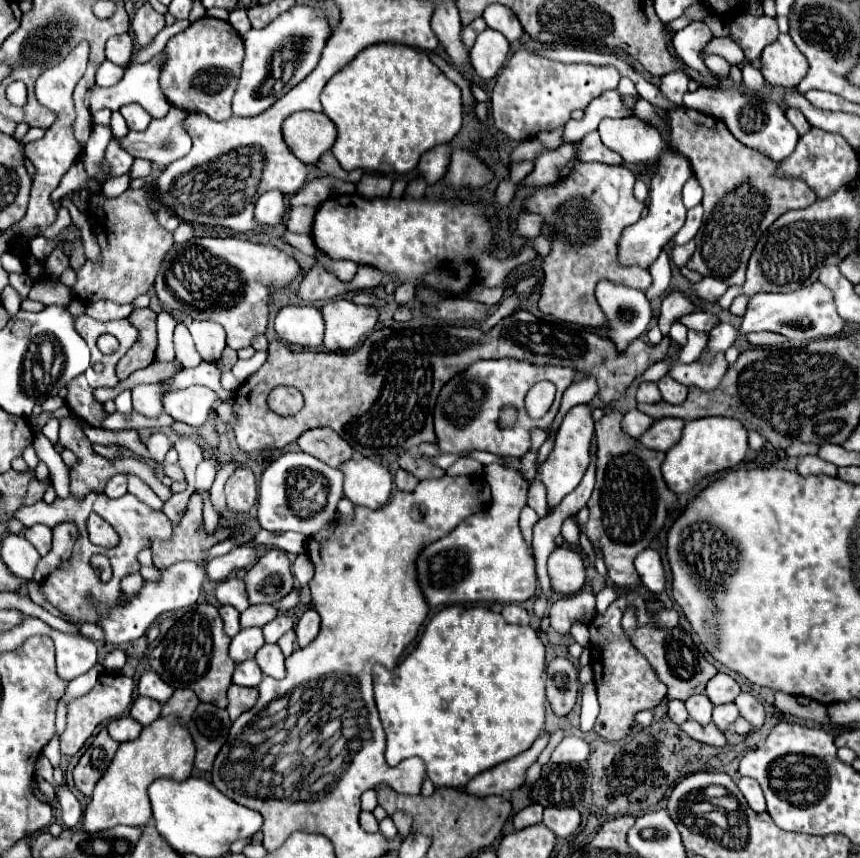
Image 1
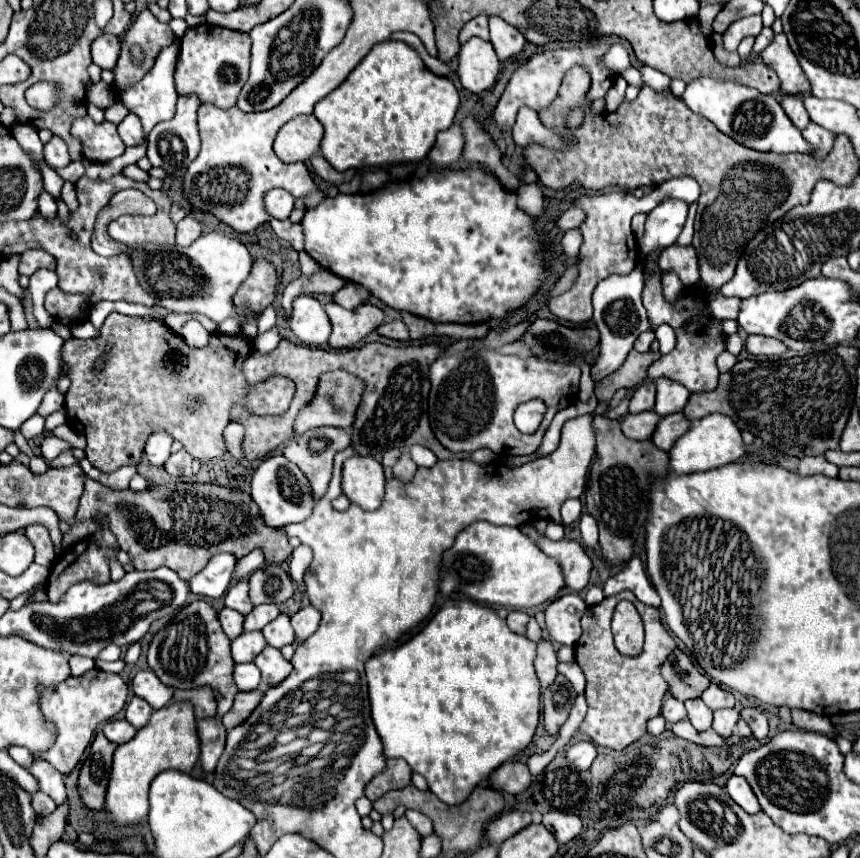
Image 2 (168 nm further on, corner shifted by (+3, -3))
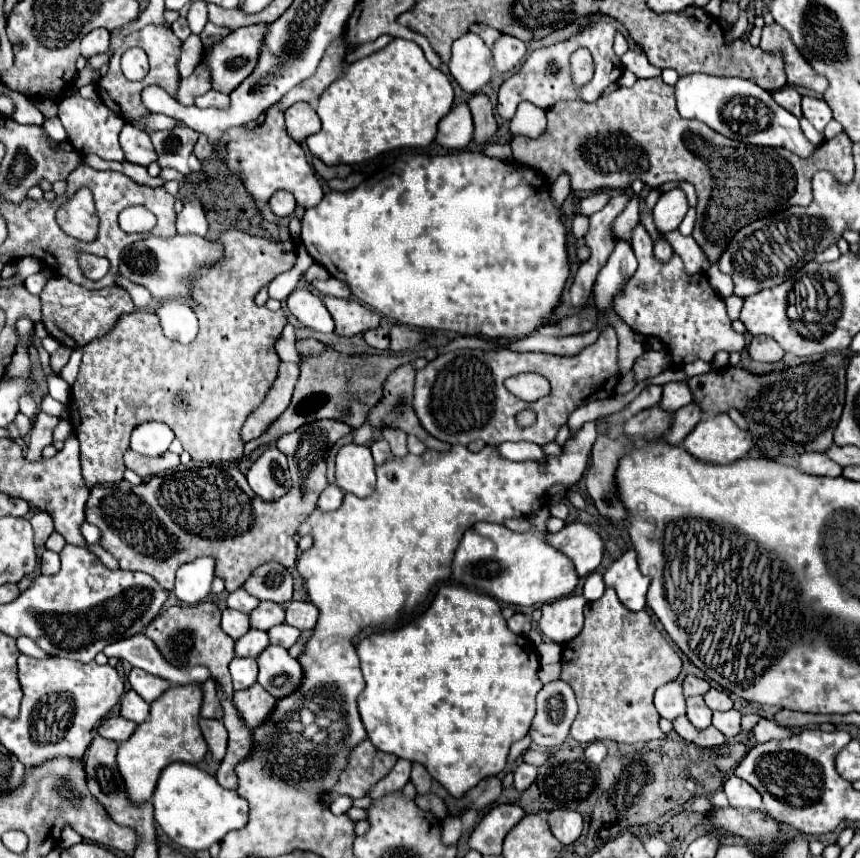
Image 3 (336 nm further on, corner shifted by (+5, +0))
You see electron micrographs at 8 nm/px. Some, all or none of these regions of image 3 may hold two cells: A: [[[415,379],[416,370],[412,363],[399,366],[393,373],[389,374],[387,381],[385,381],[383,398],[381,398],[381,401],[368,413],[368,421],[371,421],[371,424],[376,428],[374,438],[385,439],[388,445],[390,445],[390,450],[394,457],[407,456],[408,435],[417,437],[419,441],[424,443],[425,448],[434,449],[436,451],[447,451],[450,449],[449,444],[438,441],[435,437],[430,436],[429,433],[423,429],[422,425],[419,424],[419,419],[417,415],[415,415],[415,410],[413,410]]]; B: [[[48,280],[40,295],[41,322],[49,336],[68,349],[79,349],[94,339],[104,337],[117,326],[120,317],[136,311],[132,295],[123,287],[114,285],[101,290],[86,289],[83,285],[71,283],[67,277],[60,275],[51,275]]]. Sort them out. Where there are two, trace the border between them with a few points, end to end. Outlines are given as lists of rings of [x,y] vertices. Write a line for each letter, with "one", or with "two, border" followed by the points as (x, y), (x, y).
A: two, border (408, 434), (400, 428), (385, 426), (381, 430), (382, 437)
B: one

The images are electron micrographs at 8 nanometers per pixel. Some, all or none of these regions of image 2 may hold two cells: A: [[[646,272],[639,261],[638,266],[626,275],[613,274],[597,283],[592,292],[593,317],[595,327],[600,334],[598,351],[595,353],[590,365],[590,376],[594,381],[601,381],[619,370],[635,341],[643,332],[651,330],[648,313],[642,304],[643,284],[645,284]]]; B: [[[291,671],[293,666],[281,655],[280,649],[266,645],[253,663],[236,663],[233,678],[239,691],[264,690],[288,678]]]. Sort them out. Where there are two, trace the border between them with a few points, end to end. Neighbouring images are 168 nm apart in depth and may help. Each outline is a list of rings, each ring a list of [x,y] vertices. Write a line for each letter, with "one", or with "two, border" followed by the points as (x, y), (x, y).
A: one
B: two, border (253, 662), (261, 675), (259, 687)

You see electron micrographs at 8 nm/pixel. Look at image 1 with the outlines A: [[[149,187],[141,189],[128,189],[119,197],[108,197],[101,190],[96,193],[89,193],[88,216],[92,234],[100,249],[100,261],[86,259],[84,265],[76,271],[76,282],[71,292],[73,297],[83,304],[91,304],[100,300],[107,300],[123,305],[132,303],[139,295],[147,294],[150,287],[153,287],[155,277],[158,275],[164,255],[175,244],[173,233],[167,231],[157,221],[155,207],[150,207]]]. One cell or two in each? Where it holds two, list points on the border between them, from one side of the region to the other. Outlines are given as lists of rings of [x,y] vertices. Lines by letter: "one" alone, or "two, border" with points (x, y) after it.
A: one

